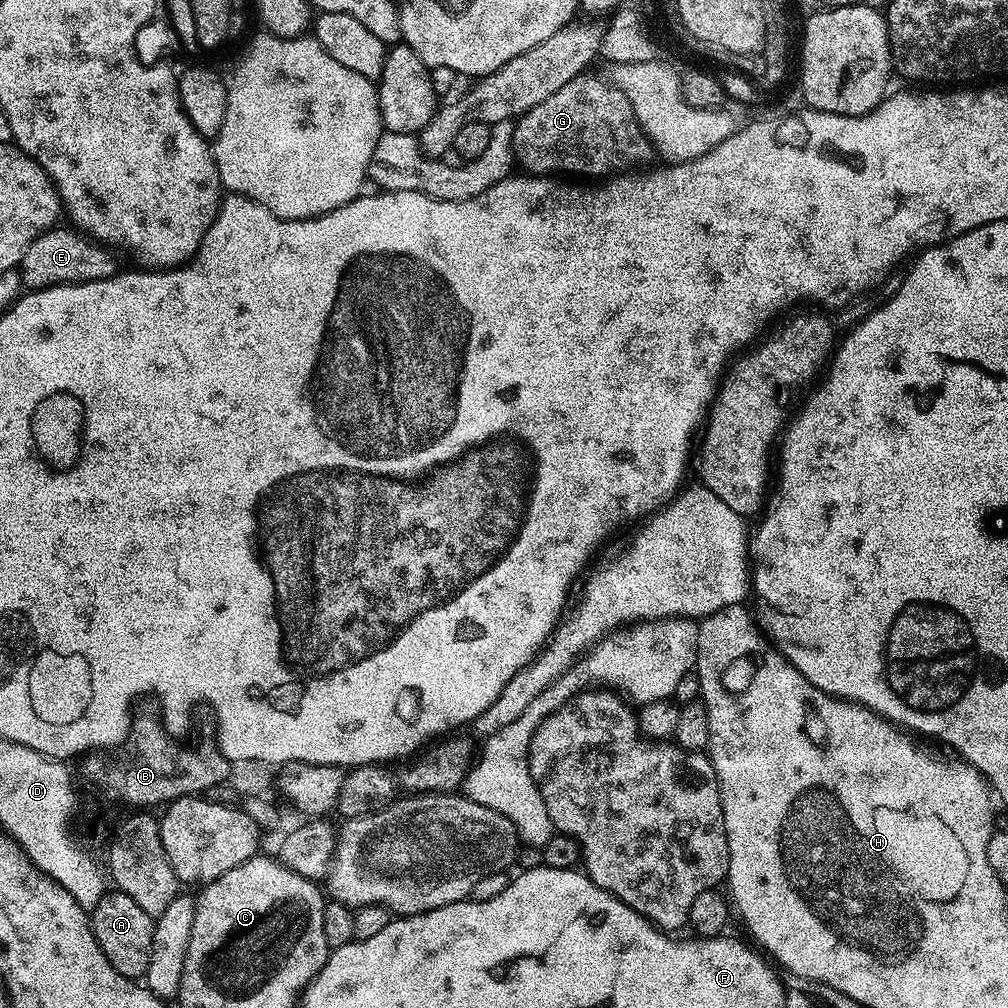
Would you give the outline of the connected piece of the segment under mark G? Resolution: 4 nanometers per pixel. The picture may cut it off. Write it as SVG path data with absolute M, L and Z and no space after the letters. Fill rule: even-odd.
M581 74L576 76L570 82L566 82L566 86L562 86L562 90L554 90L554 94L550 94L550 98L546 98L542 102L538 102L538 106L534 106L531 110L524 113L515 121L514 131L512 134L512 147L514 149L514 160L517 165L520 164L525 173L535 174L537 176L545 176L547 174L568 174L564 172L573 172L576 178L608 178L613 174L623 173L625 170L635 169L643 160L648 160L654 156L654 149L644 131L641 128L638 118L634 114L634 110L630 106L630 102L626 98L626 94L622 94L622 90L618 90L607 79L599 80L596 76L588 76L589 74Z

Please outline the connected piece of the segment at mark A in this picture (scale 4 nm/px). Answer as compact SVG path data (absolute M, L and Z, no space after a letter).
M119 890L105 891L104 896L90 910L90 919L94 938L98 938L98 946L102 946L102 954L126 978L139 981L148 975L150 950L154 942L154 917L146 914L134 898Z

